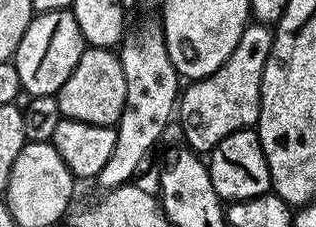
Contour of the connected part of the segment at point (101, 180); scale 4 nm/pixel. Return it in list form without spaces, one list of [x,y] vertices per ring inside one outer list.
[[[149,20],[143,21],[134,36],[133,33],[126,35],[120,45],[119,55],[123,62],[123,74],[127,74],[127,106],[123,110],[121,123],[116,127],[115,154],[111,154],[111,162],[107,162],[103,174],[96,178],[96,183],[102,184],[106,193],[112,193],[138,179],[137,171],[144,166],[153,147],[166,139],[166,132],[174,123],[179,97],[183,92],[183,78],[171,62],[164,27],[153,26]]]

